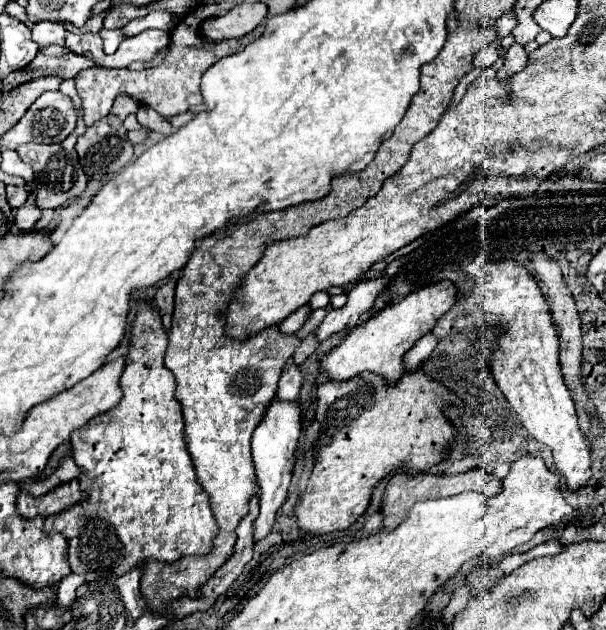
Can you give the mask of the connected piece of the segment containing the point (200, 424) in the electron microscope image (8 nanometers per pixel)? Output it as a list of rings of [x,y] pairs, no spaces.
[[[459,22],[455,32],[447,36],[439,56],[421,68],[421,88],[413,96],[407,114],[397,124],[393,136],[381,144],[373,162],[363,172],[333,178],[331,192],[321,200],[259,214],[253,222],[235,224],[223,240],[209,236],[195,242],[195,252],[183,268],[175,290],[175,312],[165,352],[165,366],[173,372],[177,382],[175,398],[183,406],[185,446],[193,460],[197,480],[209,494],[219,534],[213,540],[211,554],[207,556],[185,556],[173,564],[157,560],[145,562],[141,594],[153,612],[165,614],[169,610],[169,602],[185,596],[199,596],[199,586],[203,586],[215,570],[231,558],[237,540],[235,528],[249,510],[249,498],[257,492],[251,460],[251,434],[263,420],[265,408],[275,398],[283,366],[297,350],[297,344],[301,344],[297,334],[281,334],[277,326],[265,328],[243,340],[229,338],[225,334],[225,322],[235,290],[241,286],[245,274],[261,260],[269,244],[297,238],[301,234],[305,236],[321,222],[343,218],[351,210],[363,206],[365,200],[373,198],[381,190],[383,180],[405,166],[411,148],[439,124],[459,80],[473,70],[473,56],[485,46],[485,42],[477,42],[479,34],[479,24]]]

